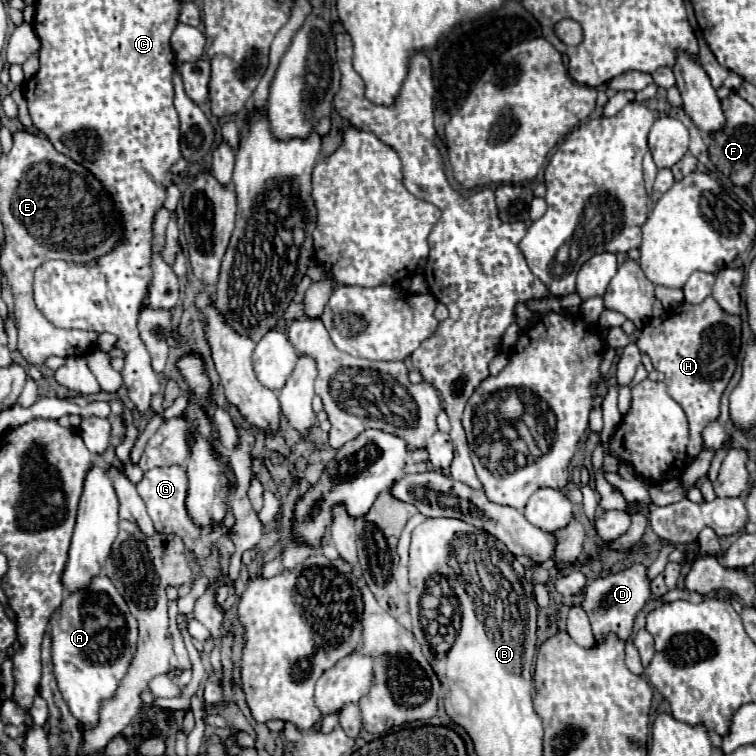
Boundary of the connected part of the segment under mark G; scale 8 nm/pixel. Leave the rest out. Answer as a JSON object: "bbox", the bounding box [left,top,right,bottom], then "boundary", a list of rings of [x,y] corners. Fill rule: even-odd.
{"bbox":[136,465,234,559],"boundary":[[[170,465],[170,467],[156,467],[144,473],[144,479],[136,485],[138,495],[144,499],[146,507],[148,507],[148,515],[154,521],[154,527],[158,533],[174,533],[184,541],[184,547],[192,553],[194,559],[204,559],[212,553],[212,545],[214,541],[228,533],[234,525],[234,515],[232,509],[228,509],[228,515],[224,517],[222,523],[216,523],[212,529],[204,529],[200,525],[196,525],[192,521],[192,517],[188,517],[188,509],[186,509],[186,495],[188,495],[188,475],[186,469],[182,465]]]}

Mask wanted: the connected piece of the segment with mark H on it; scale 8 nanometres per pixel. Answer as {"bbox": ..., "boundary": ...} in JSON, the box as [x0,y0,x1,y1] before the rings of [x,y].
{"bbox":[636,297,742,459],"boundary":[[[706,297],[698,305],[680,303],[678,307],[668,309],[664,315],[650,319],[642,327],[642,333],[636,341],[638,349],[652,359],[654,369],[658,369],[666,375],[666,385],[668,385],[670,397],[682,405],[682,409],[688,417],[688,423],[690,423],[688,457],[692,457],[692,459],[698,457],[698,453],[702,451],[704,441],[702,441],[700,433],[704,431],[704,425],[710,425],[720,415],[720,397],[736,369],[736,353],[740,349],[740,325],[742,325],[742,319],[738,315],[730,315],[730,313],[722,311],[722,307],[712,297]]]}

